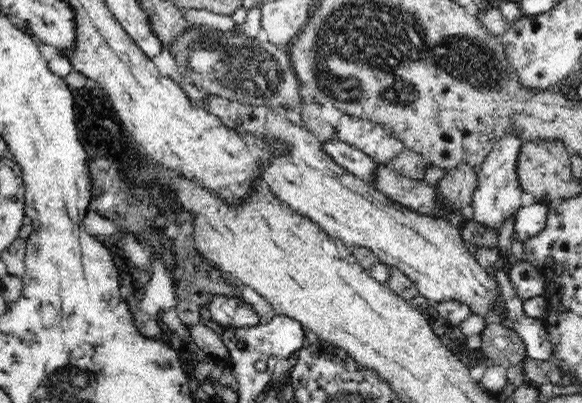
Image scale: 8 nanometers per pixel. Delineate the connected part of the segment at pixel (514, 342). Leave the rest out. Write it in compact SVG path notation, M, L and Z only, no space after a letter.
M487 324L482 331L481 343L484 356L505 369L523 364L529 357L519 333L505 324Z

